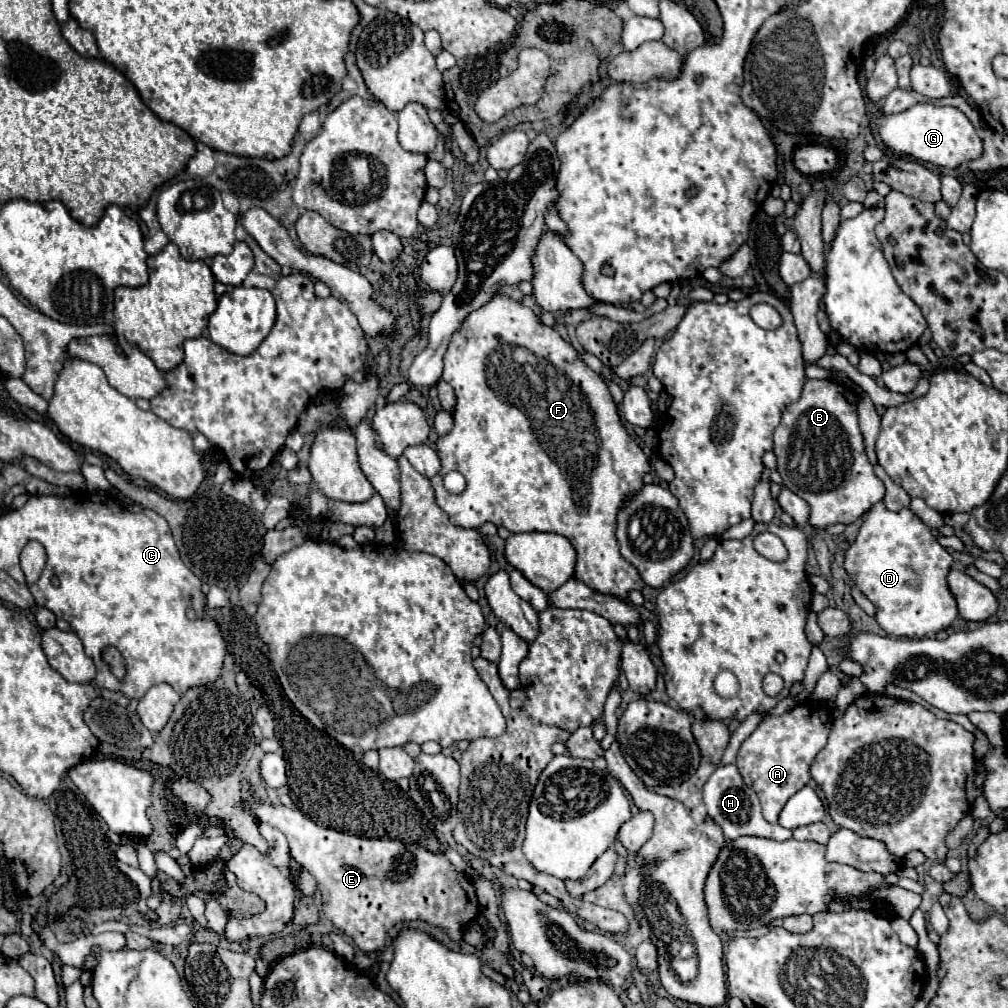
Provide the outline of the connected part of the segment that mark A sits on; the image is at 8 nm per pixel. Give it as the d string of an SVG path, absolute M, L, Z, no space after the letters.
M807 701L779 717L767 717L741 743L737 753L737 767L741 769L747 785L757 793L763 817L769 823L777 823L787 799L809 783L811 763L815 761L815 755L825 747L831 723L831 715L825 711L825 707Z

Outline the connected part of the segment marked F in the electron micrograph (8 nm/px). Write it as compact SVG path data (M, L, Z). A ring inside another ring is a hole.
M493 297L487 305L483 305L481 309L469 313L469 317L463 321L461 329L451 337L449 349L445 353L445 369L441 379L445 379L453 389L455 389L455 397L457 397L457 405L453 409L453 429L447 435L441 435L437 439L437 455L441 459L441 471L431 479L431 485L435 489L435 499L437 505L449 515L449 519L465 529L479 529L483 523L493 523L497 527L505 527L513 533L523 533L523 531L543 531L543 533L559 533L563 537L567 537L571 541L571 545L577 551L577 563L575 563L575 577L579 581L583 581L587 587L591 587L597 593L603 595L613 595L617 599L627 601L629 591L637 589L643 591L645 583L641 581L637 569L633 569L633 565L629 565L619 549L617 549L617 539L615 539L615 515L619 511L619 505L623 503L623 495L641 489L643 485L643 475L649 473L649 459L645 457L645 453L641 451L641 447L635 443L635 439L625 431L625 427L621 425L621 419L617 415L617 407L613 403L613 397L607 389L607 385L603 383L603 379L591 371L581 359L579 353L573 349L571 343L567 343L565 339L559 337L559 333L553 327L541 325L537 315L513 301L511 297ZM451 471L459 471L465 475L467 487L463 493L459 495L451 495L449 491L445 491L443 487L443 477Z

